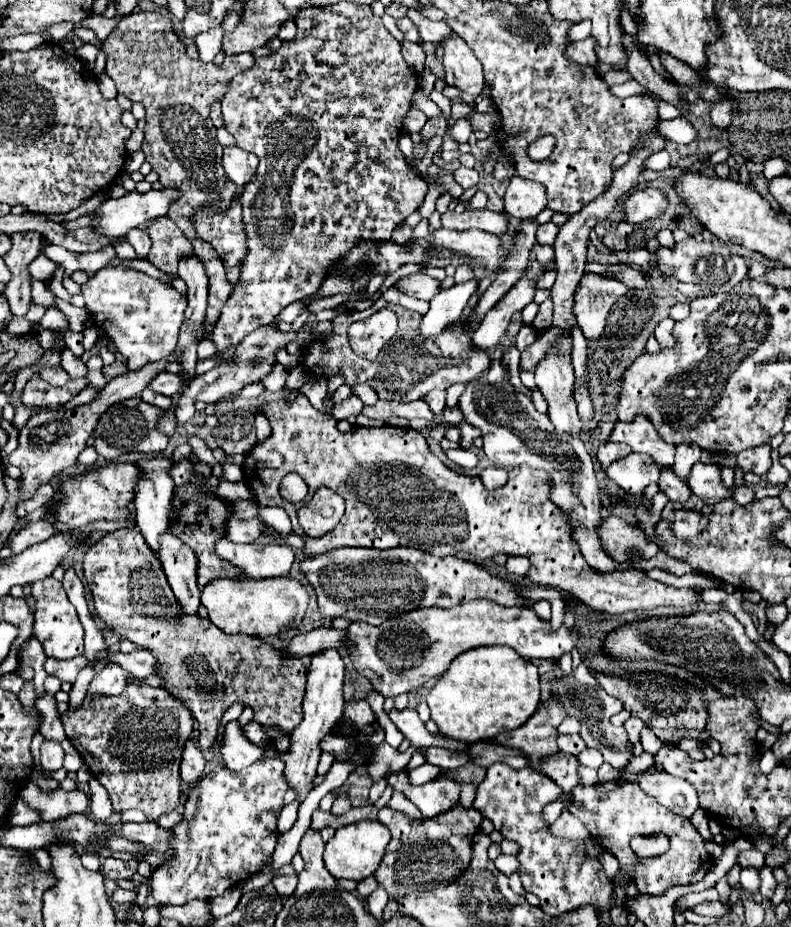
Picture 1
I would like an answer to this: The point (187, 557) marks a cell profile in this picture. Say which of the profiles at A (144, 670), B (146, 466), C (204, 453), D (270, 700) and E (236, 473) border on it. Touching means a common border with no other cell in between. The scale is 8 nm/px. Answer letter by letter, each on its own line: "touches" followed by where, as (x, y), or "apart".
A: apart
B: touches (158, 538)
C: apart
D: touches (171, 587)
E: apart

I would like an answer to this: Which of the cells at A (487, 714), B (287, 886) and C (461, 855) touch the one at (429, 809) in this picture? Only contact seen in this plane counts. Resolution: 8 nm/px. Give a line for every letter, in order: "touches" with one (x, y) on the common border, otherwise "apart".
A: apart
B: apart
C: touches (441, 814)

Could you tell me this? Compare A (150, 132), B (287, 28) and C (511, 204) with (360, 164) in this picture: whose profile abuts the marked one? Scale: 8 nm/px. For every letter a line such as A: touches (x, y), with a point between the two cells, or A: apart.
A: touches (220, 310)
B: touches (295, 33)
C: apart

